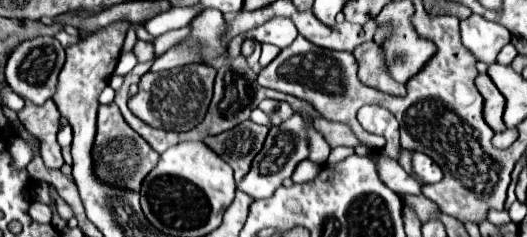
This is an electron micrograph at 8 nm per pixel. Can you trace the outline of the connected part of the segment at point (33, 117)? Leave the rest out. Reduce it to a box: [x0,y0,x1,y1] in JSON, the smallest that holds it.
[18,100,64,168]

